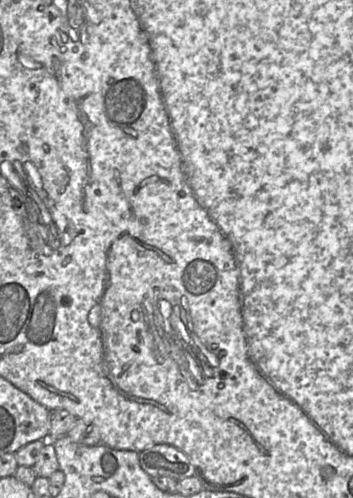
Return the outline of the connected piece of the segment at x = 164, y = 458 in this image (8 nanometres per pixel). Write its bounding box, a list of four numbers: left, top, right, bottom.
[138,443,196,480]

